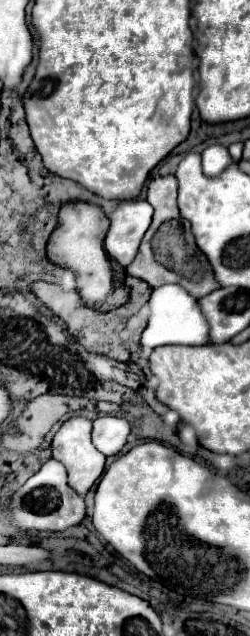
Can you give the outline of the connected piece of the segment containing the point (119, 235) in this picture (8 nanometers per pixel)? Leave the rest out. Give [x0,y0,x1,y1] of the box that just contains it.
[106,200,152,266]

